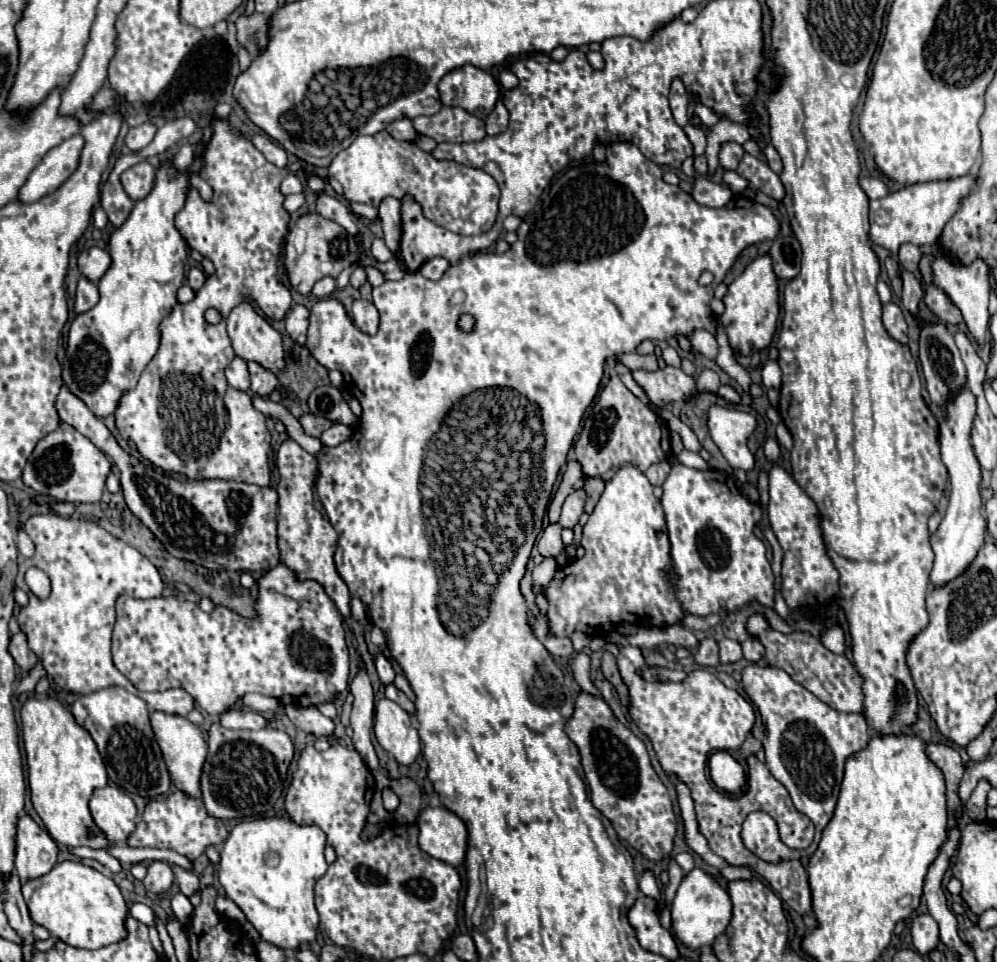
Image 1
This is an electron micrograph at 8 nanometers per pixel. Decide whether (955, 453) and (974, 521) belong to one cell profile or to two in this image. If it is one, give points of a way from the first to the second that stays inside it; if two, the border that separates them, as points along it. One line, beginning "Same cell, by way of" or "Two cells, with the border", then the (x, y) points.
Same cell, by way of (974, 519)

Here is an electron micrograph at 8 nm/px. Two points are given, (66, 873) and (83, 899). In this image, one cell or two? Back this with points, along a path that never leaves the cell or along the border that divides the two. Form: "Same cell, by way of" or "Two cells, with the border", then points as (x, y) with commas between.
Same cell, by way of (85, 897)

